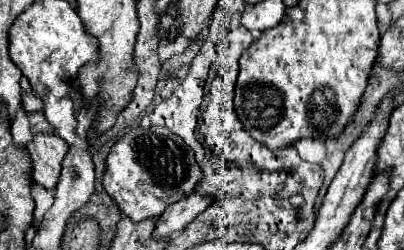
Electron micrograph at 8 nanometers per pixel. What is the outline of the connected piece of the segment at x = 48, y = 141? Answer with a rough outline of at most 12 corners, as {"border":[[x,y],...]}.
{"border":[[34,135],[26,149],[32,179],[56,189],[68,143]]}

